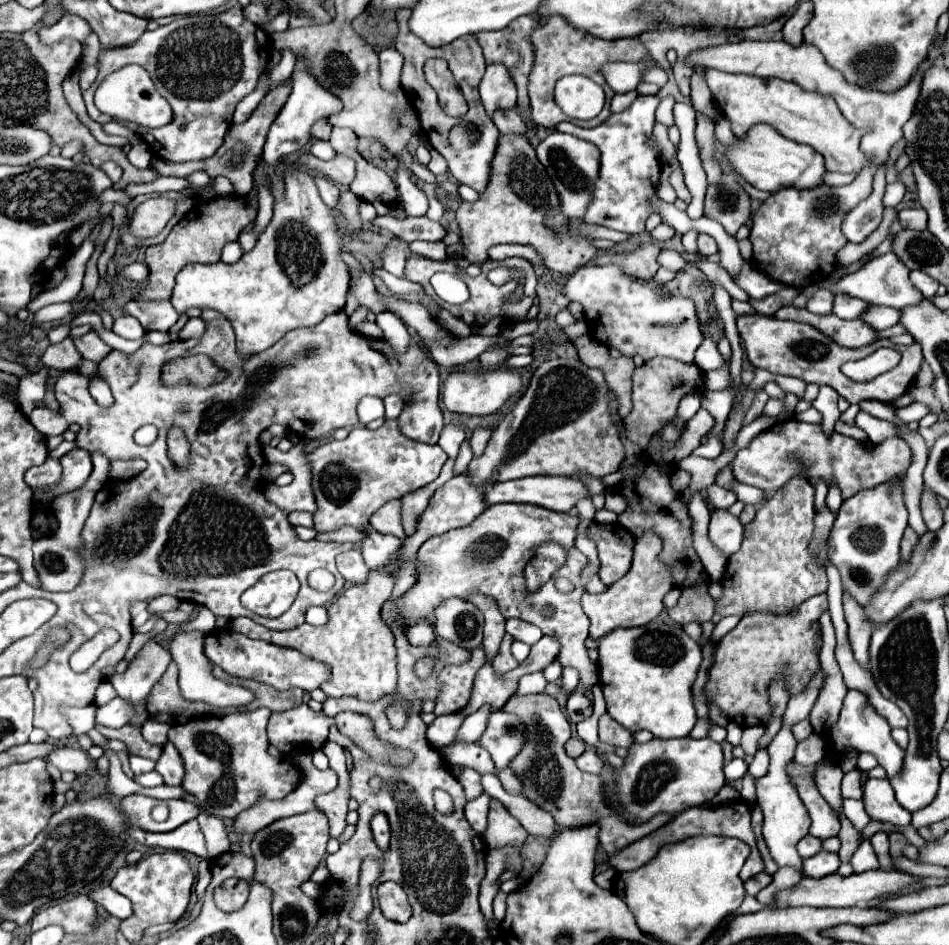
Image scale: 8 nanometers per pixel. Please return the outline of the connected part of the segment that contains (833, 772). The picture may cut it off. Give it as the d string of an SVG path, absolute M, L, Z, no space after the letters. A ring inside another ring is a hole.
M838 763L824 765L816 773L818 791L832 805L832 809L836 809L838 813L840 813L840 783L842 783L842 777L844 777L844 773L842 773Z

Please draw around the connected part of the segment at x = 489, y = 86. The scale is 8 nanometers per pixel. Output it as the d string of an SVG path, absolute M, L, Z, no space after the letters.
M494 63L486 67L486 75L480 83L480 97L488 115L496 109L516 107L516 83L504 65Z

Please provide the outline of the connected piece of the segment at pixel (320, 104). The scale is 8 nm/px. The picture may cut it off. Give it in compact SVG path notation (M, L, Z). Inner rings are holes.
M298 59L296 69L292 73L292 93L270 127L262 159L274 167L278 159L302 149L310 141L310 127L314 125L314 121L336 115L340 109L342 109L342 101L336 95L332 95L328 89L324 89L320 85L320 81L308 73L306 63L302 59Z

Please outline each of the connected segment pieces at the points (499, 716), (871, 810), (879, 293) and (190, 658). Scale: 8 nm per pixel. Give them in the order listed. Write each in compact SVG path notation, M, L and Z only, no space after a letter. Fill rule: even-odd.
M494 711L488 717L486 731L476 741L480 747L484 747L496 767L508 767L512 757L522 749L524 745L524 727L516 719L516 715L508 715L504 711Z
M868 779L864 783L864 807L872 819L908 825L910 813L896 801L888 779Z
M894 251L886 253L886 255L880 255L880 257L874 257L870 263L864 265L864 269L856 271L856 273L850 273L846 277L842 277L838 283L828 283L828 281L822 281L818 287L822 289L828 289L832 291L834 295L838 293L848 293L852 297L858 297L866 303L872 303L872 305L886 305L886 307L894 307L894 309L902 309L906 305L912 305L912 303L920 303L920 299L924 299L920 295L920 291L916 291L916 287L912 287L910 279L908 279L908 273L910 269L898 259L898 255L894 255Z
M184 631L184 633L176 633L172 637L172 659L180 669L180 691L182 697L188 701L202 701L210 707L214 707L214 715L218 715L218 711L228 709L228 707L246 707L254 701L252 691L240 687L240 685L230 685L224 683L212 675L212 663L210 659L204 655L204 637L206 633L202 631Z

